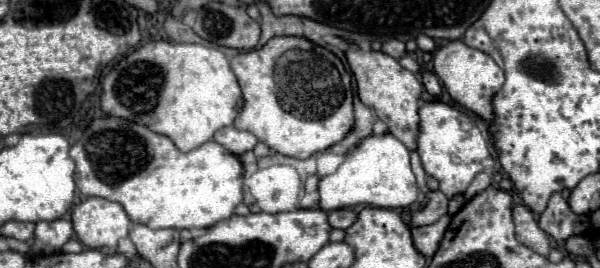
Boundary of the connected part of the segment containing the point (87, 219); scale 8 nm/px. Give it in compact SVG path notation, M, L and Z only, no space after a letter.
M86 198L72 208L72 224L78 240L88 248L116 250L120 238L128 236L130 218L124 208L104 198Z

